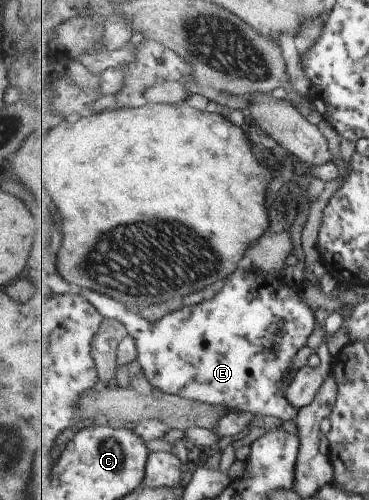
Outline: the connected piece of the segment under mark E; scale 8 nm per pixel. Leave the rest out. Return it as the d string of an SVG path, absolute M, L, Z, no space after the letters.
M246 263L240 265L235 274L223 283L222 290L211 300L184 306L174 313L168 313L155 324L126 308L125 303L110 295L90 289L80 290L99 308L106 319L118 319L126 324L130 336L136 339L139 348L138 361L146 376L164 393L226 407L229 414L234 411L248 411L257 417L275 416L283 421L297 421L301 410L288 400L287 390L284 392L280 388L280 382L286 373L290 372L296 354L302 350L302 346L307 345L308 339L318 327L314 306L307 304L297 286L292 287L283 282L278 288Z

